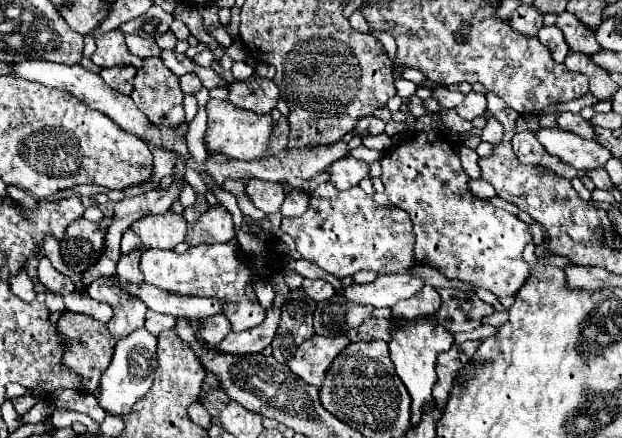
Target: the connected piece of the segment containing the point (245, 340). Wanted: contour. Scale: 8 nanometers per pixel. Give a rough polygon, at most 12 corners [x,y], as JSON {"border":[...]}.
{"border":[[280,307],[258,327],[230,333],[214,349],[232,355],[262,353],[272,343]]}

